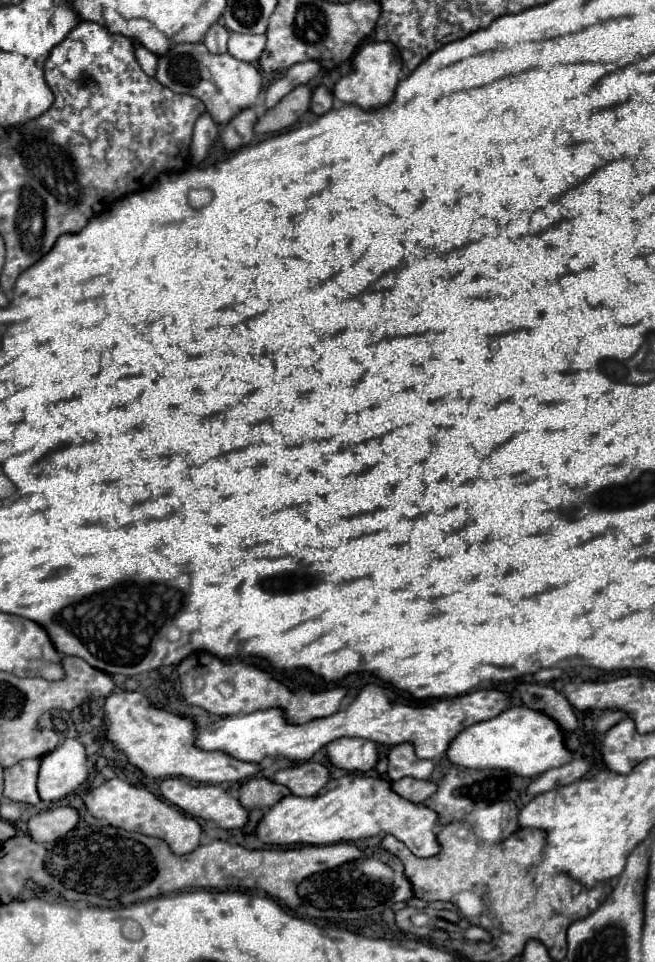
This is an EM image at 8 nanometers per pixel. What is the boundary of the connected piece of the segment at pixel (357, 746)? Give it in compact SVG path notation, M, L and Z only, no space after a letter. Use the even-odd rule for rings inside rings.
M339 738L327 746L327 756L335 768L369 772L377 764L377 746L361 738Z

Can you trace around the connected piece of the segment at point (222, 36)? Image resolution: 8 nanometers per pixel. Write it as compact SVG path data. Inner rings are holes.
M213 24L213 26L207 30L203 44L205 44L213 54L225 54L225 52L227 52L227 38L229 38L227 28L221 26L221 24Z

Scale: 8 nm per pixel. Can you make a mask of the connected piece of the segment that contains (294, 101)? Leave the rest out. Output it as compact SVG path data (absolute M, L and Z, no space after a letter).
M297 86L287 96L283 96L283 100L277 106L269 108L263 116L259 116L259 120L255 122L255 132L269 134L289 128L309 110L309 102L311 102L311 88Z

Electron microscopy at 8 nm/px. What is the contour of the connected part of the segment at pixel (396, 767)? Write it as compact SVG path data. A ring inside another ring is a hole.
M411 744L393 746L387 754L389 760L389 780L401 780L411 776L415 780L427 780L433 772L433 762L419 760Z

